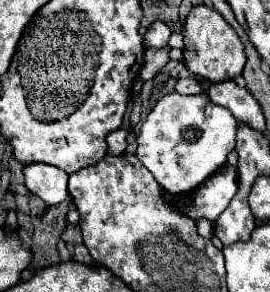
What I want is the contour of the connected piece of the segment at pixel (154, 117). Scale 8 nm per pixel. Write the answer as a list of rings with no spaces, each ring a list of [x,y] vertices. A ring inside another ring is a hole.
[[[177,92],[163,96],[137,136],[137,158],[173,196],[193,192],[213,172],[227,164],[227,154],[235,148],[237,120],[233,114],[209,100],[207,94],[181,96]]]

